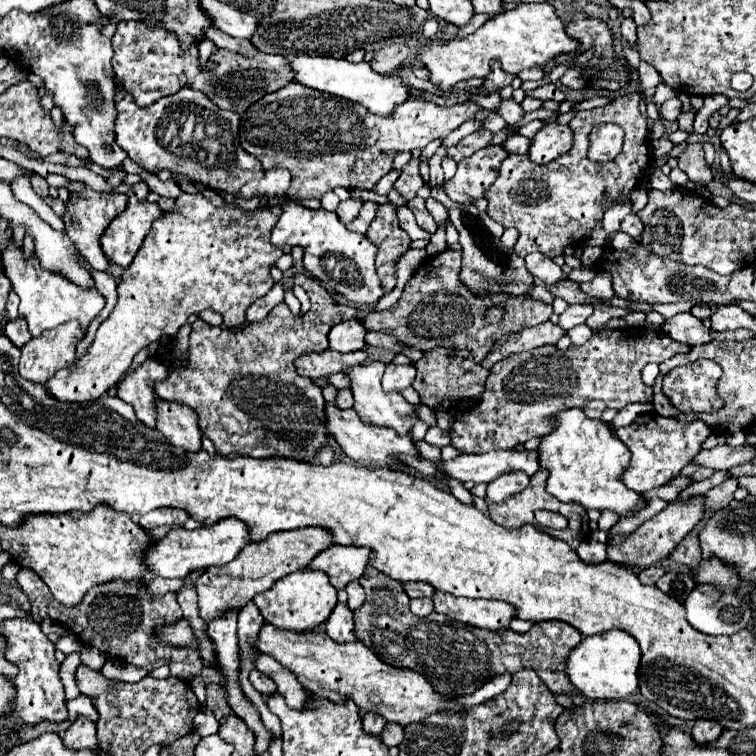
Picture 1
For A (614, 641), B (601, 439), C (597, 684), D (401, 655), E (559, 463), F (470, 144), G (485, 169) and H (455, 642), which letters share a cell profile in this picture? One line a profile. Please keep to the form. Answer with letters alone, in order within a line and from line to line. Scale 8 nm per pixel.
A C
B E
D H
F
G

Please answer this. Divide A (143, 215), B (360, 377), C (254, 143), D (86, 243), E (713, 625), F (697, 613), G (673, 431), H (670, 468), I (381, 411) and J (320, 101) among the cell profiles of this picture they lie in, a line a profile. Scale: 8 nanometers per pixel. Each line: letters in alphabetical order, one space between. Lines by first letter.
A
B I
C J
D
E F
G H

